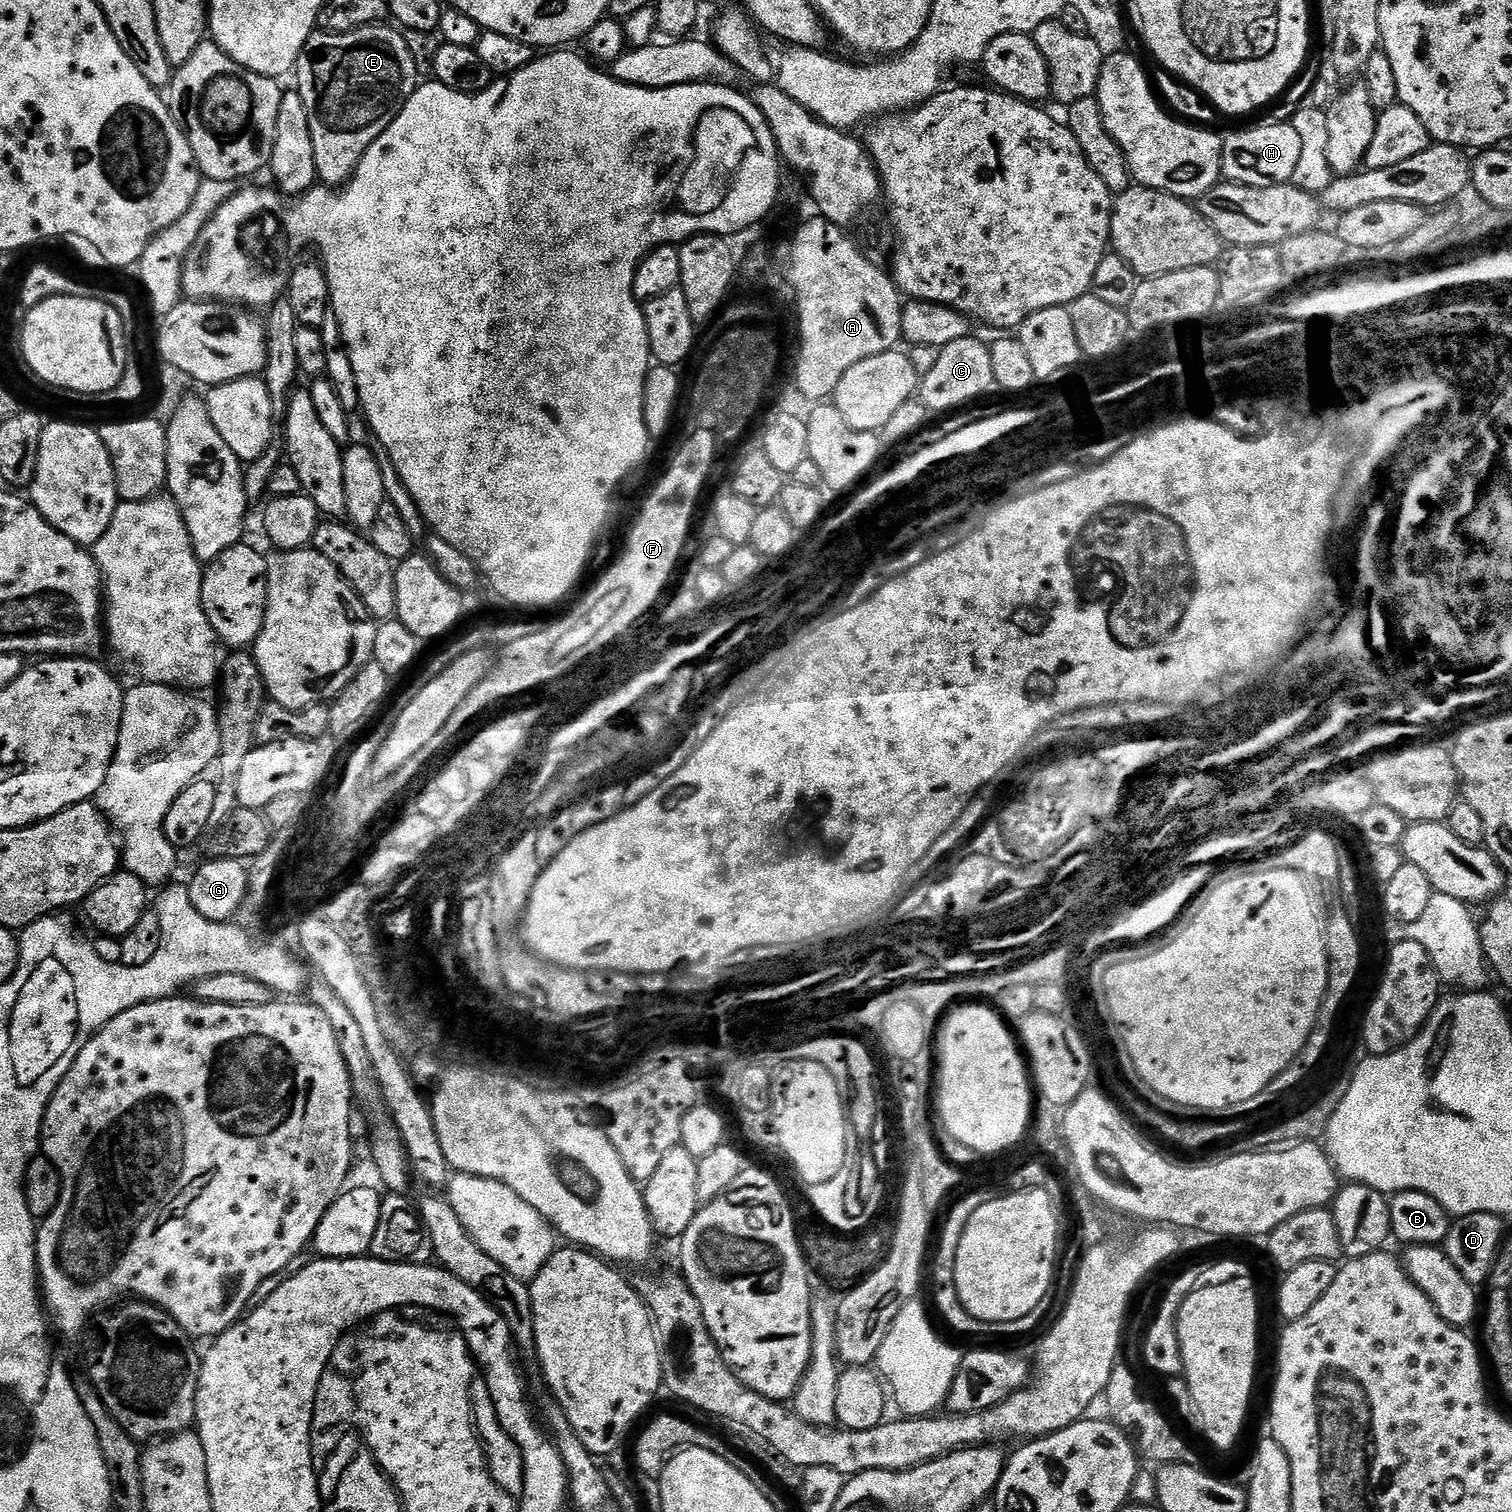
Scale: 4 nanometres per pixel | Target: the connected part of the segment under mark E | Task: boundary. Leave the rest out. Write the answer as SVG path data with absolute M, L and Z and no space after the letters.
M388 22L367 24L352 32L317 30L306 42L294 69L295 87L310 118L310 138L314 142L314 166L321 185L336 190L348 183L362 162L366 150L398 118L402 106L422 83L416 60L408 49L409 37L399 27Z

